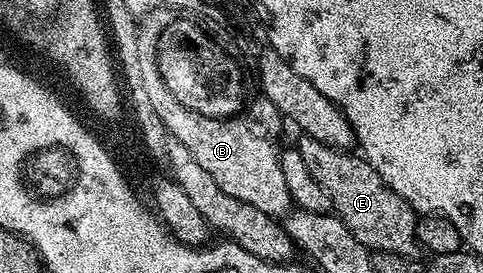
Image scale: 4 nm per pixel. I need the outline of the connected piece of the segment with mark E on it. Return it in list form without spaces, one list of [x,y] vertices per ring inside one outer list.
[[[301,138],[298,150],[302,153],[302,161],[306,161],[306,169],[318,185],[330,197],[332,211],[354,233],[358,241],[367,247],[369,252],[389,251],[409,257],[418,251],[416,241],[416,220],[418,218],[412,206],[398,193],[385,187],[382,177],[359,154],[348,149],[331,147],[317,139]]]

